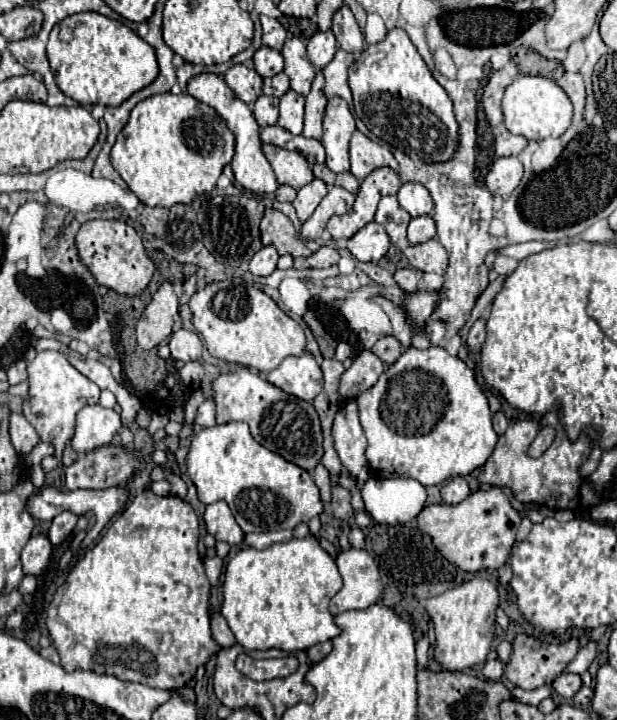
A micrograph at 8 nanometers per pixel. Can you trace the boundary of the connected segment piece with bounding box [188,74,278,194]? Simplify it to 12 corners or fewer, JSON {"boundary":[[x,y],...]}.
{"boundary":[[200,74],[188,94],[236,138],[232,170],[250,192],[278,190],[252,110],[224,78]]}

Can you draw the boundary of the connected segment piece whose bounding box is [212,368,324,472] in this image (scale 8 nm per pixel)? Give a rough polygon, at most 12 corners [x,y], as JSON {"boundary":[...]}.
{"boundary":[[240,368],[212,386],[218,424],[306,472],[322,462],[310,402]]}

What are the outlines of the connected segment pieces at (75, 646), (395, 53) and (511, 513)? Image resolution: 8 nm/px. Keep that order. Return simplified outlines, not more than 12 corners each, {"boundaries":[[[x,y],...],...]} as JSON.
{"boundaries":[[[138,494],[48,608],[66,672],[182,688],[220,646],[198,518]],[[402,28],[348,72],[354,110],[412,160],[460,142],[448,92]],[[498,486],[432,504],[420,530],[466,572],[498,570],[520,512]]]}

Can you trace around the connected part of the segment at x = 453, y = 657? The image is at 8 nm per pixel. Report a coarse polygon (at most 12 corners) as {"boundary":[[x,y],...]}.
{"boundary":[[474,576],[422,600],[434,658],[482,664],[496,630],[498,586]]}

